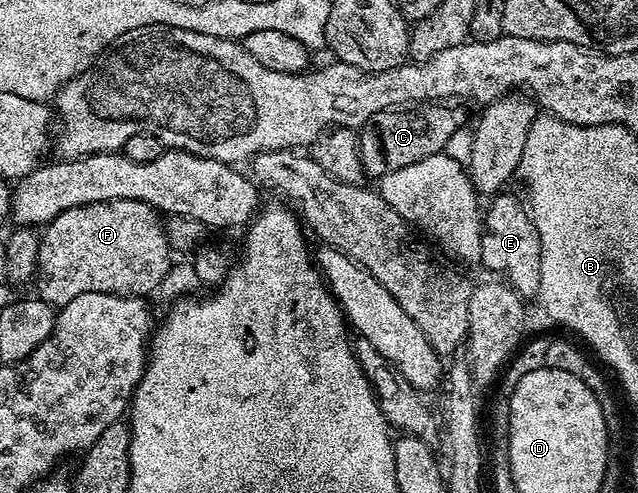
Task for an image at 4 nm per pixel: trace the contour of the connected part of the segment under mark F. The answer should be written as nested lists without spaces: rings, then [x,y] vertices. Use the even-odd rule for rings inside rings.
[[[130,199],[90,203],[62,211],[40,233],[40,300],[53,307],[63,307],[70,299],[87,293],[142,298],[156,293],[170,268],[170,244],[164,226],[157,210]]]

